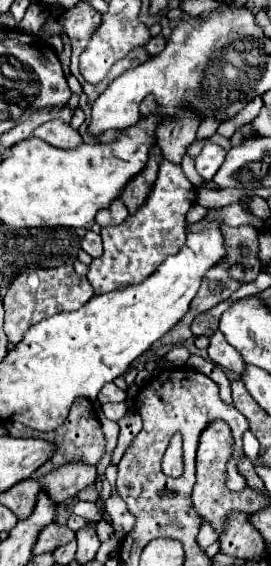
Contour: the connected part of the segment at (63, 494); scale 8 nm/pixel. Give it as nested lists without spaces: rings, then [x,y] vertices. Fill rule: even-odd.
[[[76,461],[76,465],[62,465],[60,469],[54,469],[52,473],[40,477],[38,481],[52,501],[62,503],[74,497],[80,489],[94,485],[96,469],[92,465]]]

